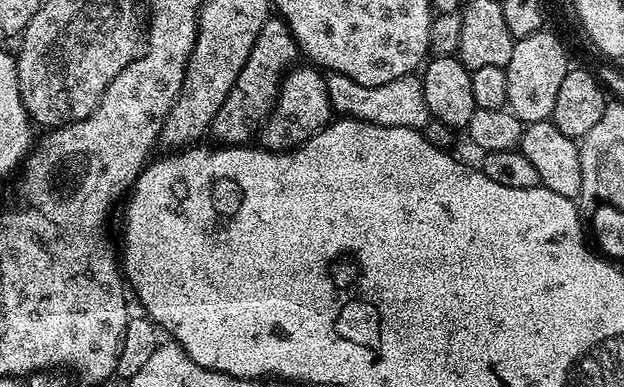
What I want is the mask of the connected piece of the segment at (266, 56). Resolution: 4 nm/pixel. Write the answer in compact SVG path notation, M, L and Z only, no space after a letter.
M270 18L258 30L258 38L254 38L254 46L250 50L250 58L246 58L246 66L238 74L234 86L230 86L230 94L226 94L226 102L222 102L218 114L214 114L214 122L210 136L220 146L244 146L248 140L257 135L268 123L276 99L280 93L280 83L286 73L297 63L298 49L296 40L288 24L279 18Z

